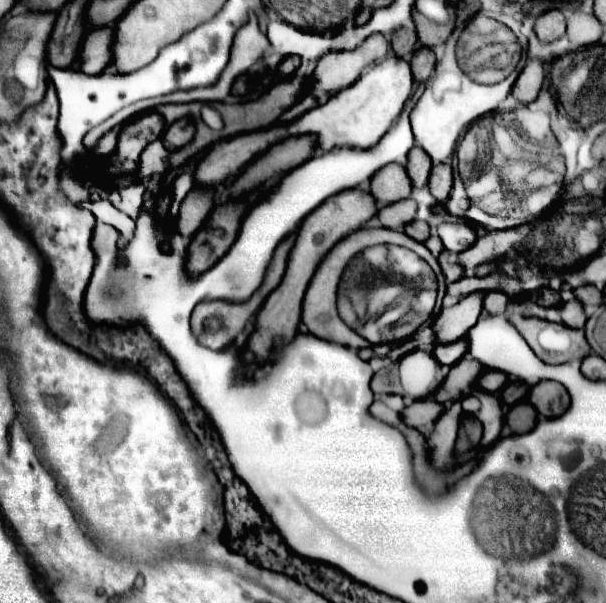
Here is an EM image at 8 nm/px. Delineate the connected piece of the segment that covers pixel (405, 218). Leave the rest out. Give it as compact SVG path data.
M405 198L401 202L395 202L391 206L381 208L377 212L377 220L383 228L403 232L405 224L409 224L415 218L415 212L417 212L417 204L411 198Z

